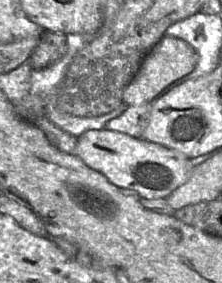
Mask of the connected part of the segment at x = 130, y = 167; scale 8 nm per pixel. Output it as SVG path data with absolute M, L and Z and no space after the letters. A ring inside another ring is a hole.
M107 129L89 130L78 136L74 155L102 173L114 185L135 191L146 199L169 196L188 180L194 167L192 158L178 150Z

